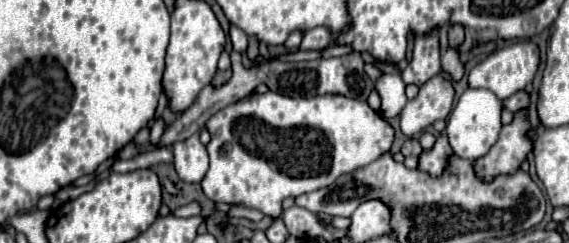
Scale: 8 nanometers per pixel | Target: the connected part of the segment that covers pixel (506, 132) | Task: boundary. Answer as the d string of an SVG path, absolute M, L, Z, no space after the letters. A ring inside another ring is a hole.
M527 111L515 113L513 123L501 129L497 143L483 159L477 159L475 165L481 165L485 173L513 173L513 169L519 169L527 153L533 149L527 131L529 131Z

